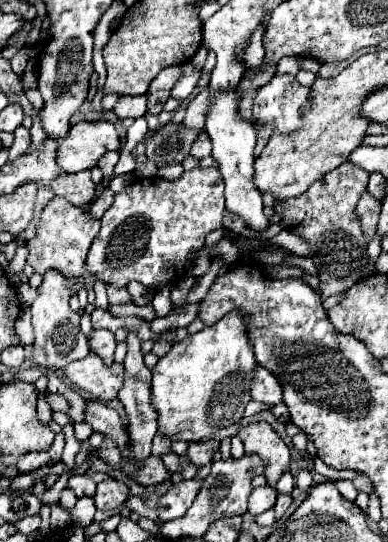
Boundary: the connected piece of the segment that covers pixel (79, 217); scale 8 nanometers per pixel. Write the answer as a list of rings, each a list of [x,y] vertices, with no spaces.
[[[55,197],[41,213],[41,221],[37,225],[37,235],[31,241],[27,241],[27,245],[29,245],[27,263],[41,275],[47,269],[57,269],[63,275],[69,273],[69,277],[77,277],[79,281],[85,281],[85,285],[91,285],[93,275],[89,275],[85,271],[85,255],[87,255],[97,231],[99,231],[99,219],[95,219],[89,209],[79,209],[79,207],[71,205],[67,199]]]

